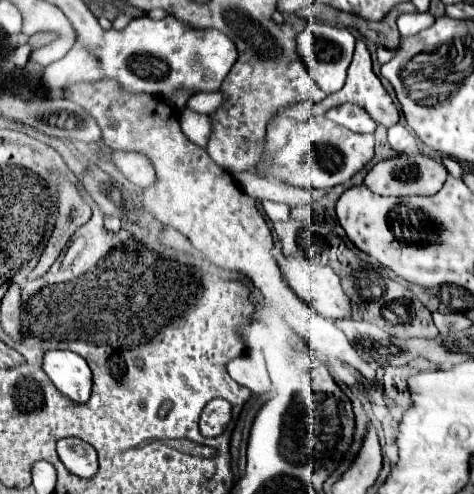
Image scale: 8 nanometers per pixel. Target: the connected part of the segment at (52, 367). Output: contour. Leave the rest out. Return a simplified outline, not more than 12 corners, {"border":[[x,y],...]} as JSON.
{"border":[[70,350],[44,354],[44,372],[70,400],[90,398],[92,372]]}

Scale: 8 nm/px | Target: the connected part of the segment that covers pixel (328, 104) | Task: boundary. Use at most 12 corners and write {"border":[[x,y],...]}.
{"border":[[356,40],[348,80],[312,114],[358,104],[376,124],[394,126],[398,108],[372,72],[364,40]]}

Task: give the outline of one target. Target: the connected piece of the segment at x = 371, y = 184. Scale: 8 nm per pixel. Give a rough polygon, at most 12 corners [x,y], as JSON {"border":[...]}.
{"border":[[398,154],[368,170],[380,196],[430,196],[446,180],[440,160]]}

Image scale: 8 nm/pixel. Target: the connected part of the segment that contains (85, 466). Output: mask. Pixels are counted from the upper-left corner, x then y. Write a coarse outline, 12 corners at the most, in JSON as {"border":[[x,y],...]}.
{"border":[[62,438],[58,456],[80,478],[98,472],[96,450],[80,438]]}

